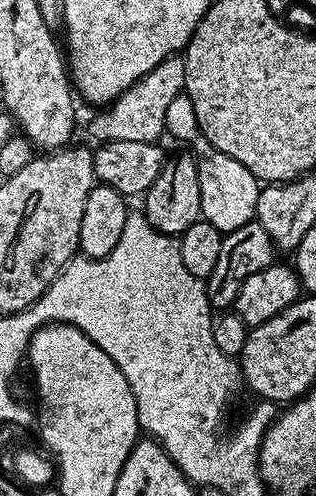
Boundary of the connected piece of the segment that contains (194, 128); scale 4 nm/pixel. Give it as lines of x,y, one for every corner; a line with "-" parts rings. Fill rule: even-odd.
184,92
177,95
167,107
164,127
168,138
173,137
190,146
187,147
190,149
196,171
199,173
201,217
223,235
254,220
261,190
260,181
251,174
251,171
247,171
243,163
239,163
237,159
232,159
229,155
223,155
203,135
195,116
195,107
191,107
191,99

